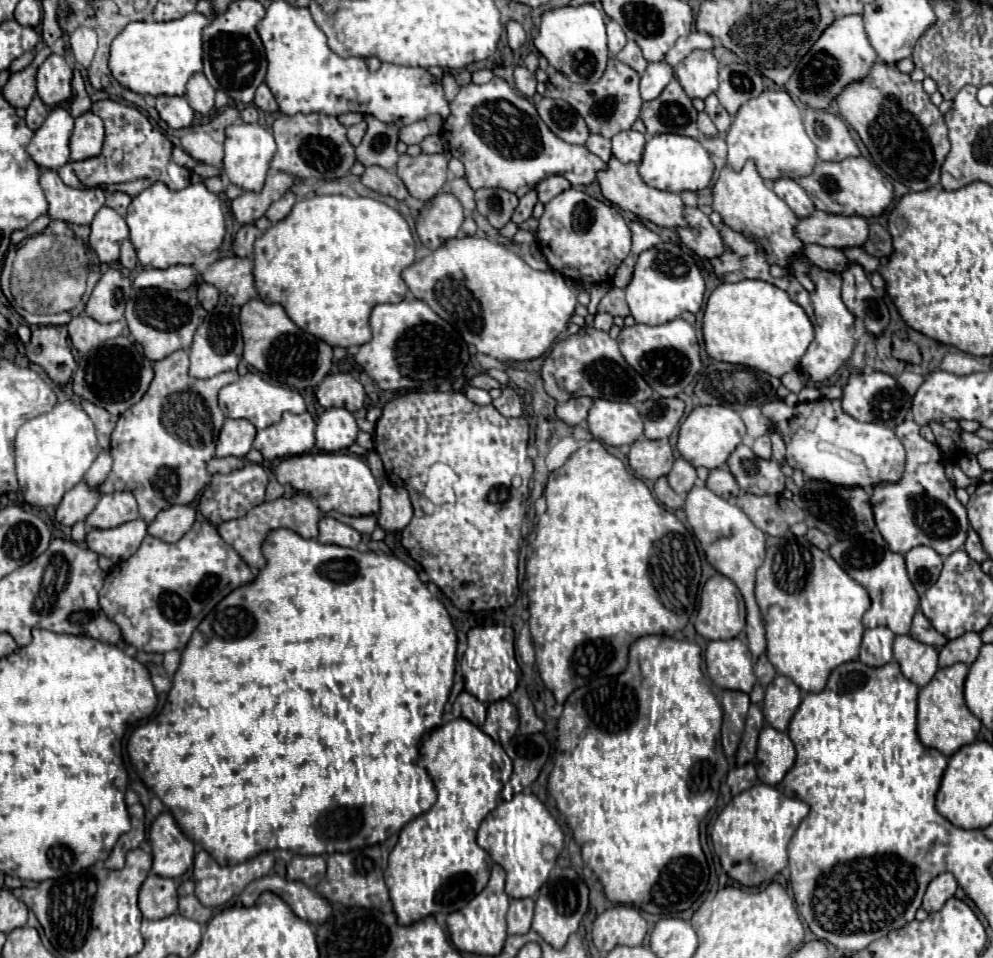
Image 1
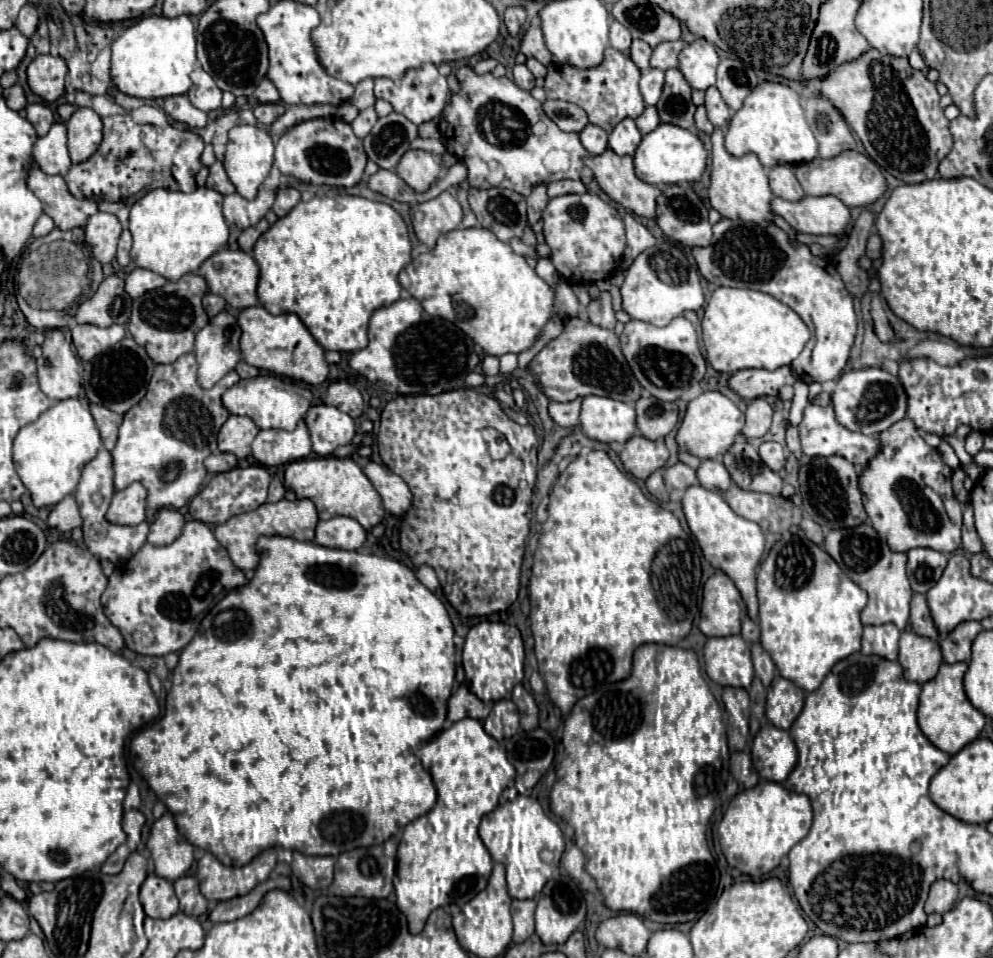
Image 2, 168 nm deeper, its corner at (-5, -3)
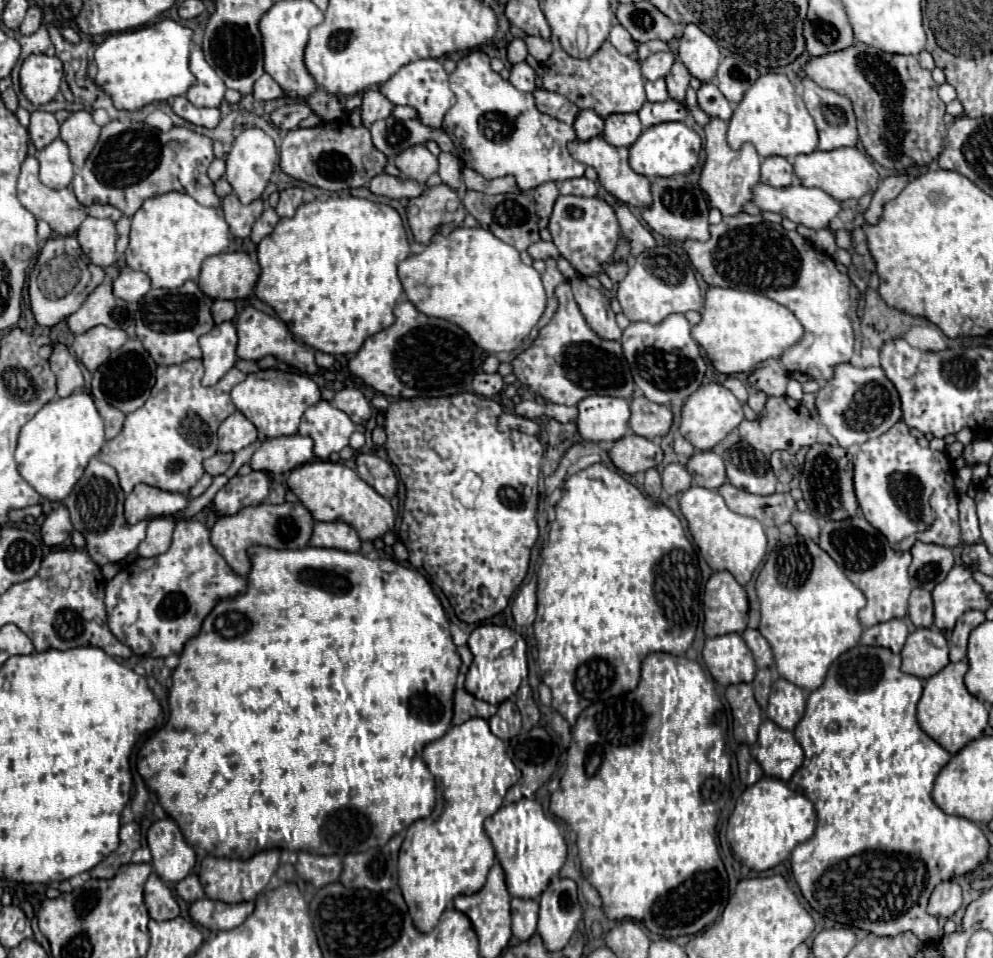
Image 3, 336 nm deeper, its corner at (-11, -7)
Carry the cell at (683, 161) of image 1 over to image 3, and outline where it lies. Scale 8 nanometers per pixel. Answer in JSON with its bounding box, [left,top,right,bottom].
[629,122,701,178]

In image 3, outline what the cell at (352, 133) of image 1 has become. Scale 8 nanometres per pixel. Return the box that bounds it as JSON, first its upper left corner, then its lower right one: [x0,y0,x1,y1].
[361,90,393,128]

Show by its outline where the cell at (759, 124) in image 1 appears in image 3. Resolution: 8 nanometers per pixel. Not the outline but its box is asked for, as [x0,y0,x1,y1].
[727,72,817,158]

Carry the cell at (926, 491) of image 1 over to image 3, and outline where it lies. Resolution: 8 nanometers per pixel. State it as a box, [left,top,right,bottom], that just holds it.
[853,420,961,552]

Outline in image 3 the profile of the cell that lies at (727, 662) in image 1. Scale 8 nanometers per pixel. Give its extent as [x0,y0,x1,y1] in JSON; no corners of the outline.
[703,634,757,686]

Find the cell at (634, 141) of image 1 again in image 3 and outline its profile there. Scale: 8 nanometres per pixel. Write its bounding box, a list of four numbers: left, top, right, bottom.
[603,114,643,148]

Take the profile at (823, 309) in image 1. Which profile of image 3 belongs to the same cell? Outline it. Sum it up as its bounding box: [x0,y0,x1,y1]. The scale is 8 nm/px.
[683,212,855,384]

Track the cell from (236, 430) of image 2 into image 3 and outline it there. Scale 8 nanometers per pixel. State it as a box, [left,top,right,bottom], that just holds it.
[219,414,257,452]

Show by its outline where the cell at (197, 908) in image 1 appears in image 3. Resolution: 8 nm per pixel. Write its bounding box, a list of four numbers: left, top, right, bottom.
[175,874,205,904]

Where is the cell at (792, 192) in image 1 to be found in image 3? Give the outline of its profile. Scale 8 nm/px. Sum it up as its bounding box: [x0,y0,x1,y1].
[761,156,795,188]

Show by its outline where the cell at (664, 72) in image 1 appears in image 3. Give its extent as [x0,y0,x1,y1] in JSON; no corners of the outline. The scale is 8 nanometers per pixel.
[645,78,669,102]

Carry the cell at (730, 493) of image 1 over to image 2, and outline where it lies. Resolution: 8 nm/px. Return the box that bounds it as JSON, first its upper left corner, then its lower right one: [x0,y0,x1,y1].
[697,458,731,494]

